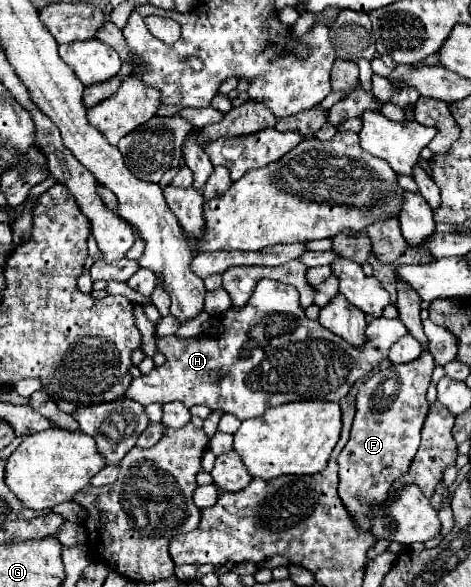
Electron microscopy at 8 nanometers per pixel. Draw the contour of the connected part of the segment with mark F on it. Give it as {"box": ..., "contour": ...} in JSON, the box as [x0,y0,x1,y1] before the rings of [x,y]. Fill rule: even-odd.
{"box":[337,353,433,529],"contour":[[[425,353],[411,363],[391,365],[385,371],[375,373],[359,387],[351,437],[337,463],[339,497],[351,511],[351,517],[363,529],[369,529],[369,505],[383,503],[389,495],[391,485],[411,467],[411,459],[415,457],[415,451],[419,447],[421,429],[429,411],[425,393],[431,381],[433,367],[433,357]]]}

